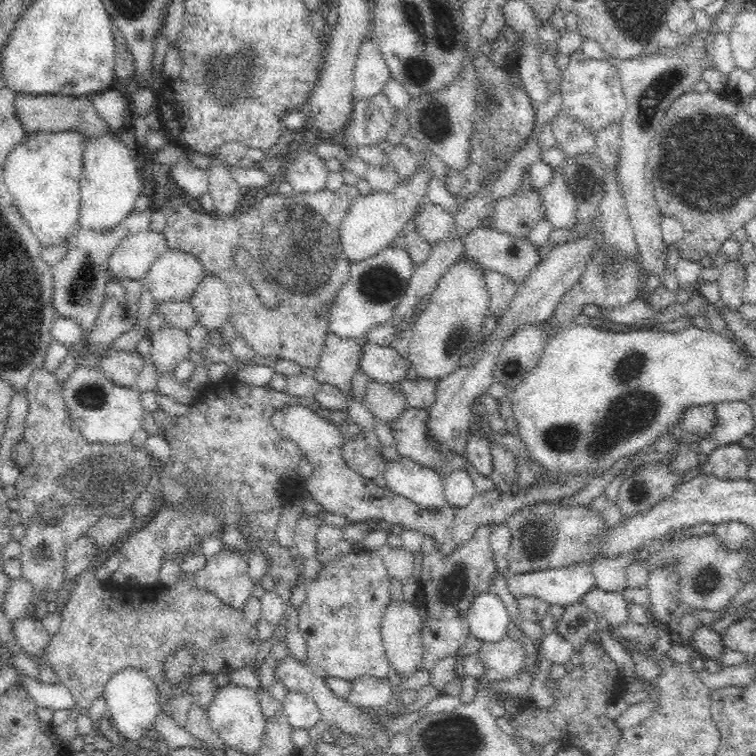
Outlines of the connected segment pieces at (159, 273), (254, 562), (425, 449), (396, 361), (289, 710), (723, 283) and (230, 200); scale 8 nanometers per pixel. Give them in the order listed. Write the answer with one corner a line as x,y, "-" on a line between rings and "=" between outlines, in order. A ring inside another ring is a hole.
168,250
160,256
152,267
148,270
144,280
144,286
148,288
151,298
158,305
165,302
184,302
189,301
192,294
196,291
198,284
205,278
205,271
200,263
192,254
=
244,531
243,535
247,538
252,548
252,553
249,555
248,560
244,555
236,554
236,552
225,547
220,554
217,554
211,560
208,559
206,566
195,574
196,582
202,589
214,595
226,606
242,612
247,605
248,599
252,596
253,585
260,585
261,580
268,574
269,570
266,559
262,557
262,553
252,543
248,531
=
410,408
392,425
391,433
401,457
440,474
450,458
464,455
435,442
429,436
428,421
429,414
426,409
=
366,343
363,348
359,370
368,374
371,381
393,386
408,380
411,362
394,348
372,343
=
287,691
281,703
282,714
293,730
308,731
320,722
320,713
318,713
316,703
298,691
=
739,260
719,264
720,277
716,284
720,289
720,300
731,312
738,312
744,305
745,266
=
214,159
208,173
208,189
217,212
226,216
235,214
237,204
248,196
245,187
238,184
230,170

